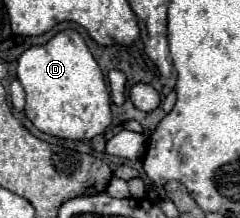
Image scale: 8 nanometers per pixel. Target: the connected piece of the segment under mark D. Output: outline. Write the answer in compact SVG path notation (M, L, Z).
M63 30L47 44L25 50L19 56L17 76L27 94L25 114L41 132L67 140L91 140L111 124L111 94L101 68L75 30Z

